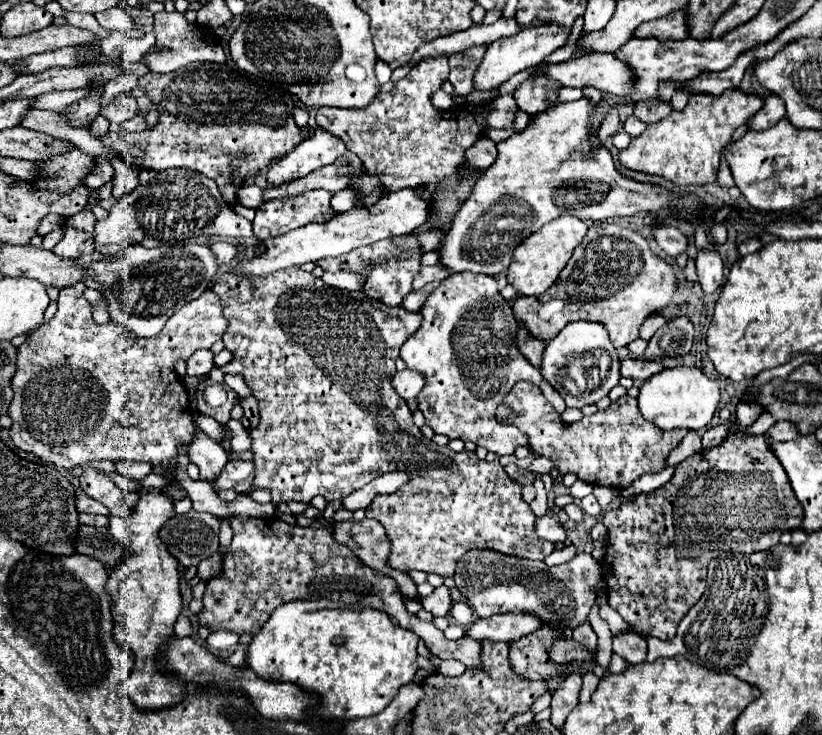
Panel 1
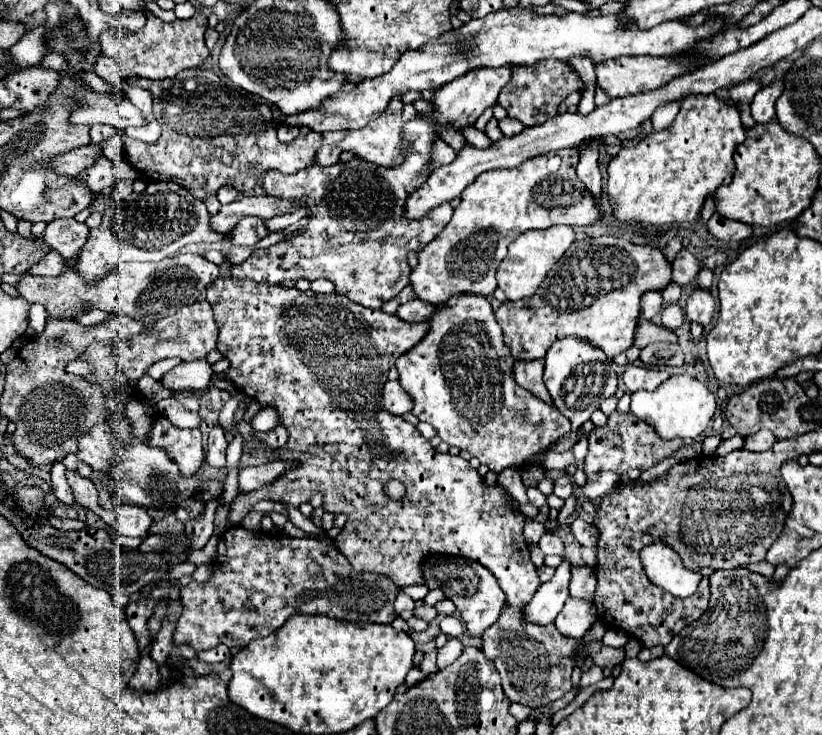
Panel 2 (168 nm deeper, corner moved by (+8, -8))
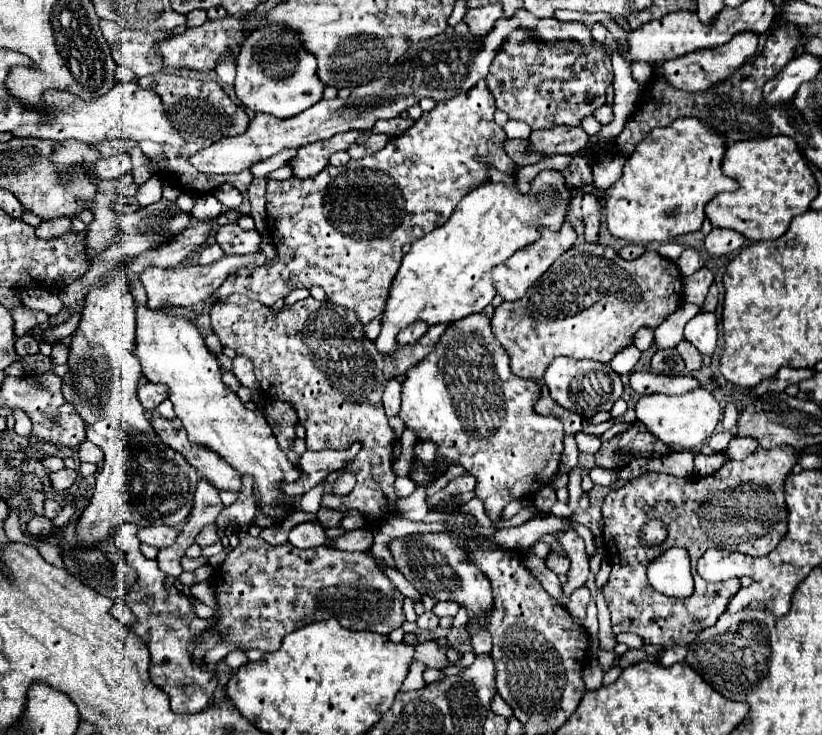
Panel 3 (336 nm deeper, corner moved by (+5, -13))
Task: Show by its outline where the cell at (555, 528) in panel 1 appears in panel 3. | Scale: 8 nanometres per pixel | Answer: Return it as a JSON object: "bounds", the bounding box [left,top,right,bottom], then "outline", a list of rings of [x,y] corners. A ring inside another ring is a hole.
{"bounds":[545,552,569,576],"outline":[[[549,552],[545,564],[547,564],[547,568],[553,570],[557,576],[567,574],[567,570],[569,570],[569,558],[567,558],[563,552]]]}

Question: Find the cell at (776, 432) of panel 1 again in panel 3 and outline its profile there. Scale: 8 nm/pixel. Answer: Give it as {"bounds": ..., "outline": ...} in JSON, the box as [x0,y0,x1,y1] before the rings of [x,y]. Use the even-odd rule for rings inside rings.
{"bounds":[727,438,759,460],"outline":[[[733,438],[727,446],[727,456],[731,460],[743,460],[747,456],[751,456],[755,450],[759,448],[759,442],[755,438]]]}

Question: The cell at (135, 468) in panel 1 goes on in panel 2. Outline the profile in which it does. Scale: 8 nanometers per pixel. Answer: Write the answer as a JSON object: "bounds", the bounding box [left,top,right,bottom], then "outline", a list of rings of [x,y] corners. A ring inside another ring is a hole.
{"bounds":[78,423,112,473],"outline":[[[106,423],[94,425],[88,433],[84,433],[84,437],[80,437],[78,441],[78,459],[88,463],[94,471],[102,471],[106,473],[112,467],[112,457],[110,457],[110,449],[112,449],[112,433],[110,427]]]}

